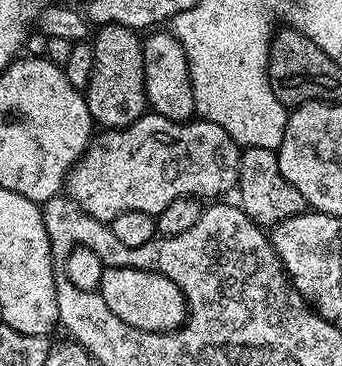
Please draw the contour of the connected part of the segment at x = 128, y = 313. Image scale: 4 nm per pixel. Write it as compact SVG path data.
M106 266L97 292L117 319L146 333L175 332L187 319L184 293L171 279L155 270Z

